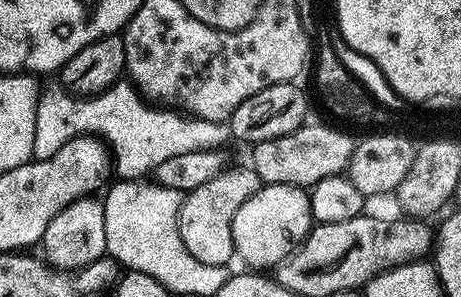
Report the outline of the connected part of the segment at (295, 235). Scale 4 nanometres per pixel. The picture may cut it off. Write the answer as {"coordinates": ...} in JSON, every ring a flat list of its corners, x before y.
{"coordinates":[[264,185,254,197,234,213,235,258,241,259,248,269,275,269,303,243,312,232,314,220,309,192,294,185]]}

